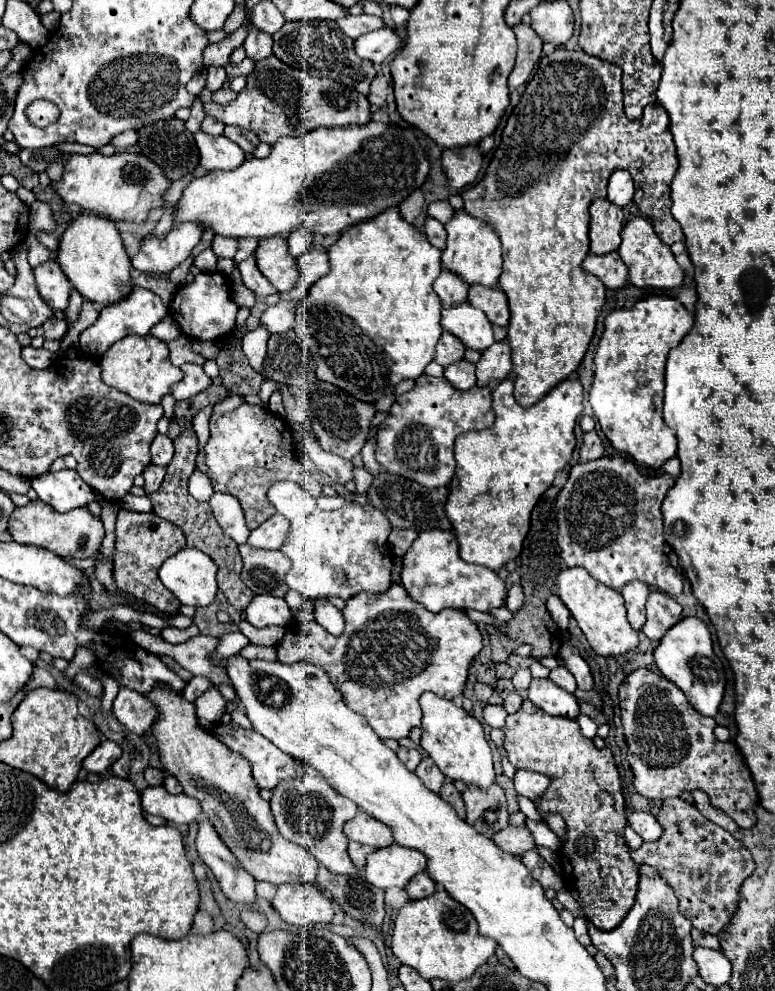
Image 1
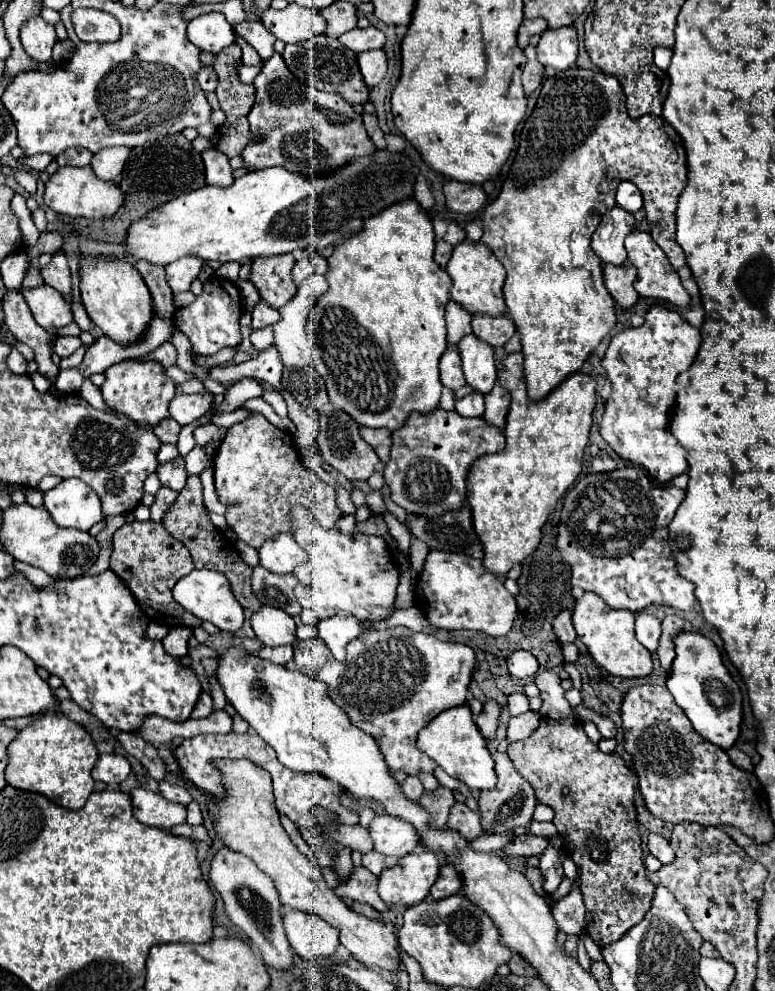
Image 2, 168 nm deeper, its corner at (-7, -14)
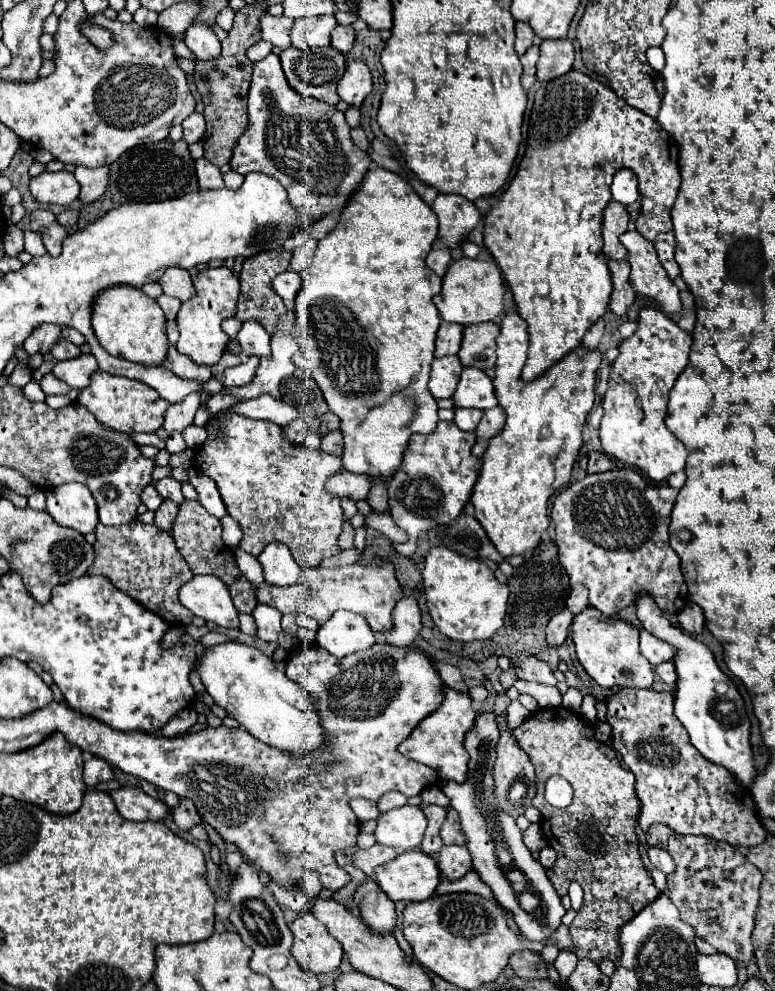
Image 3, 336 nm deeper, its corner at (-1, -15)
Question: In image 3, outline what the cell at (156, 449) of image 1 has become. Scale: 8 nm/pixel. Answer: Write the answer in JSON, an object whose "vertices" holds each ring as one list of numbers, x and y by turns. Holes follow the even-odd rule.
{"vertices":[[165,477,161,481,155,483,155,489,157,493,163,497,163,499,171,499,173,503,183,503,183,493,181,493,181,483,177,483,175,479,171,477]]}

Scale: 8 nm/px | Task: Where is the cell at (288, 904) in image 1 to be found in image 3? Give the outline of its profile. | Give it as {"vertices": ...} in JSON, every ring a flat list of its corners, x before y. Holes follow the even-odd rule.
{"vertices":[[299,915,289,929,295,937,291,953,305,971,319,975,339,969,343,957,341,943,329,935,323,923,319,923,313,915]]}

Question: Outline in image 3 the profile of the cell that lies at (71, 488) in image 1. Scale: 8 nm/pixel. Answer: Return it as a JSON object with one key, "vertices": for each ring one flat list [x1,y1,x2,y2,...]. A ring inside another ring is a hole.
{"vertices":[[65,483,45,491,47,513,63,527,71,527,81,535,93,533,97,519,97,505,91,491,83,483]]}

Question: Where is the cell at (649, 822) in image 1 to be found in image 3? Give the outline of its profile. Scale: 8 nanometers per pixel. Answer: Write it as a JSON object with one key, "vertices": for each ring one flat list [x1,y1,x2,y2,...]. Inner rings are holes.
{"vertices":[[649,847,649,861,659,869,663,871,665,875,673,873,675,871,675,863,671,859,671,855,665,851,665,849,659,849,659,847]]}

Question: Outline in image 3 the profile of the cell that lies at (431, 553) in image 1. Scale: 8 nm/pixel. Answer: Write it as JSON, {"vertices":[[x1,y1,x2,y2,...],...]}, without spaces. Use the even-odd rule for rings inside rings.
{"vertices":[[433,547,423,565,423,581,429,613,441,633,455,641,489,639,507,613,507,585,501,585,493,571,479,559,465,559,447,547]]}

